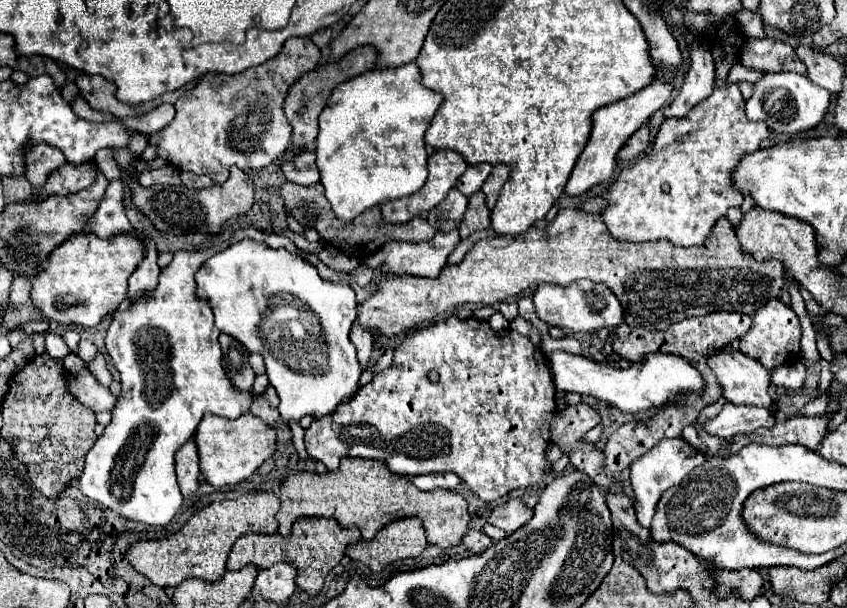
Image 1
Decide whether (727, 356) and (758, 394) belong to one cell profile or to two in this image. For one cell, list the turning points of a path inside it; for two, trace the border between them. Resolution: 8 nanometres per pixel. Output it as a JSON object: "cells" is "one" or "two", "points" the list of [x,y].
{"cells":"one","points":[[742,376]]}

